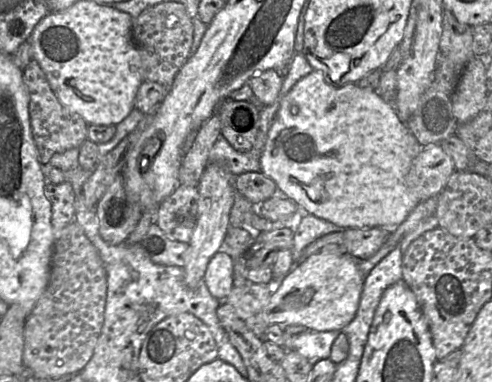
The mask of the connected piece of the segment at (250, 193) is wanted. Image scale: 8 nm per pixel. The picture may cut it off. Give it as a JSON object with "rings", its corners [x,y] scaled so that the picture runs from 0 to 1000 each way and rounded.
{"rings":[[[502,450],[478,463],[478,495],[514,537],[528,537],[555,516],[563,500],[561,479],[528,450]]]}

